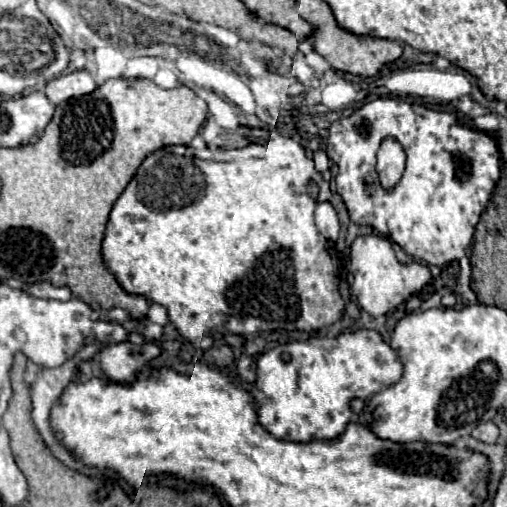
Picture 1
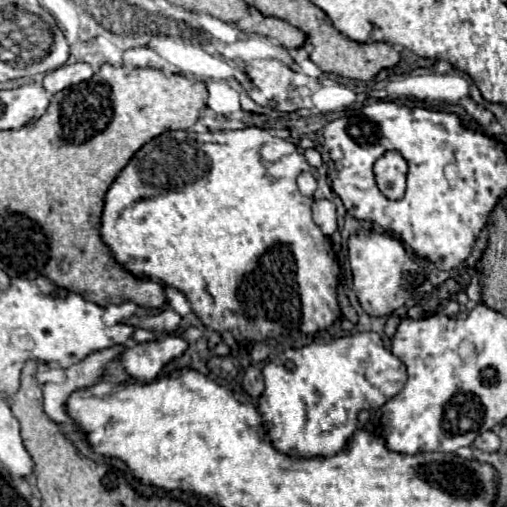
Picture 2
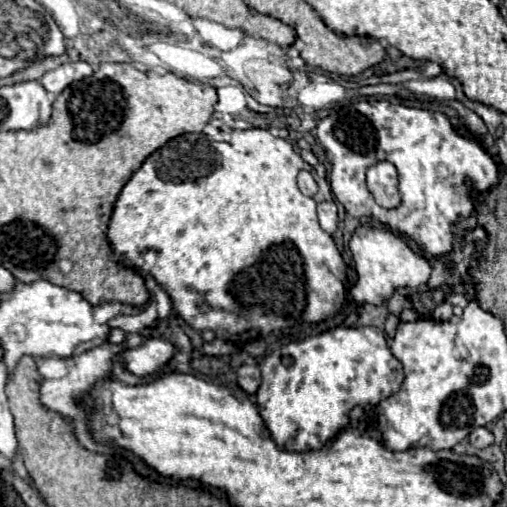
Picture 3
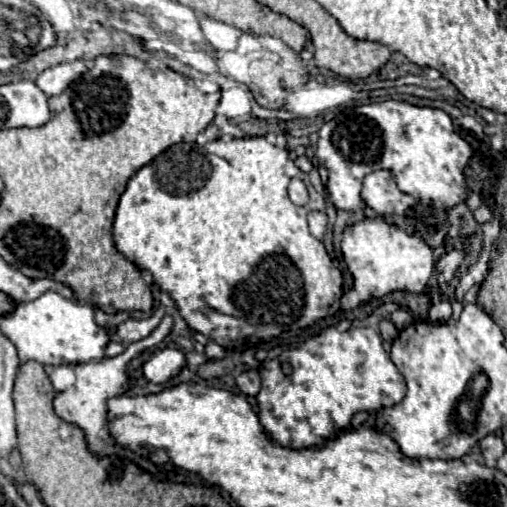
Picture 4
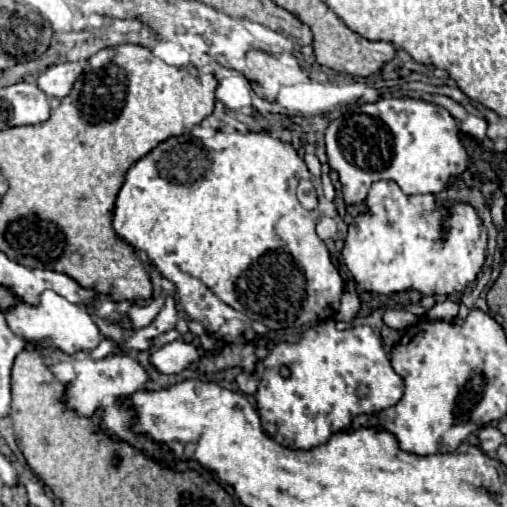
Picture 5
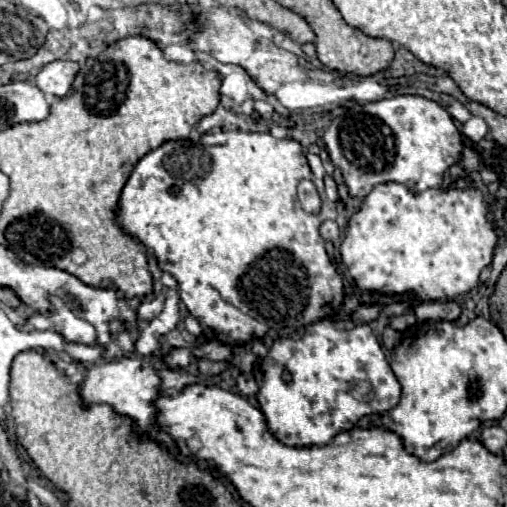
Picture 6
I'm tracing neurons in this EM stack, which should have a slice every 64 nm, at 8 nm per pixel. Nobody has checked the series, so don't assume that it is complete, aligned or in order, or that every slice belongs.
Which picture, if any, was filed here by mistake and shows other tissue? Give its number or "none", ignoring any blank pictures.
none

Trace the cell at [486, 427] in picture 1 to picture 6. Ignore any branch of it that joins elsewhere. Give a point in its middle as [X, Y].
[494, 437]

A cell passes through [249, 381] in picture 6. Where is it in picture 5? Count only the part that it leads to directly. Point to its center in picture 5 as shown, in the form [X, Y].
[247, 382]

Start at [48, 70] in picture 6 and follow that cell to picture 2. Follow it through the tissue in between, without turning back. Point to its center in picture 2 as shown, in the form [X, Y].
[67, 76]

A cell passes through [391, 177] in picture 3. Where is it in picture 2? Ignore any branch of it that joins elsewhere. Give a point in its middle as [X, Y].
[390, 172]

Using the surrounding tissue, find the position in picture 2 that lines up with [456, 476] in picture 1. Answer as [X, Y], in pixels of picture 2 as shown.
[455, 489]

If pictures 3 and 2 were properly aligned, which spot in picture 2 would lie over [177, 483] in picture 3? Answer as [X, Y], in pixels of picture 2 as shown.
[168, 488]

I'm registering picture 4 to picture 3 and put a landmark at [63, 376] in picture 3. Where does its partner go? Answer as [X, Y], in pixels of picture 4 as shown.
[68, 385]

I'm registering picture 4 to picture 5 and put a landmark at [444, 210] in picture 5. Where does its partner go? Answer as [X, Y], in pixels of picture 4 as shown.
[441, 207]

